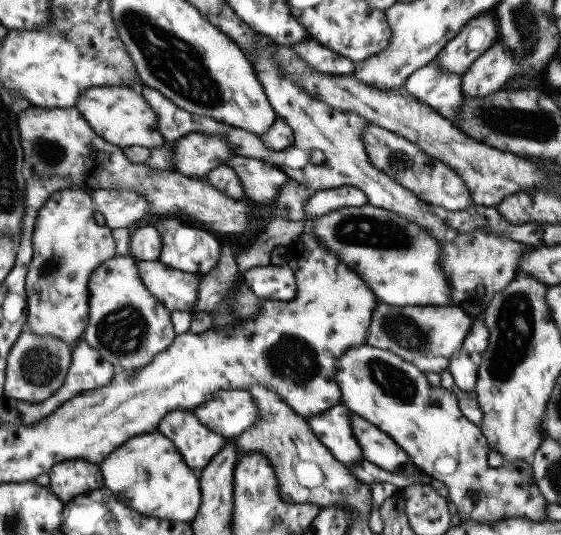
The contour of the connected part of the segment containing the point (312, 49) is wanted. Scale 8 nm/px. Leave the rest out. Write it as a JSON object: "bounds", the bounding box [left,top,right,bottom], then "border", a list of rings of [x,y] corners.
{"bounds":[290,39,353,75],"border":[[[302,39],[290,47],[309,68],[320,73],[346,75],[353,71],[351,60],[336,54],[316,40]]]}

